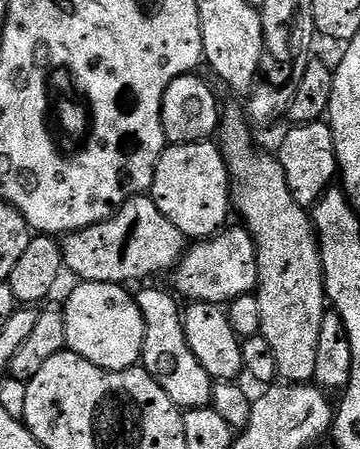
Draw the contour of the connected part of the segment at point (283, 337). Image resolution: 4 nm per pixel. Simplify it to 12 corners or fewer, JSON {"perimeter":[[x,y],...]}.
{"perimeter":[[240,110],[217,141],[255,240],[259,332],[307,383],[329,305],[315,226]]}

